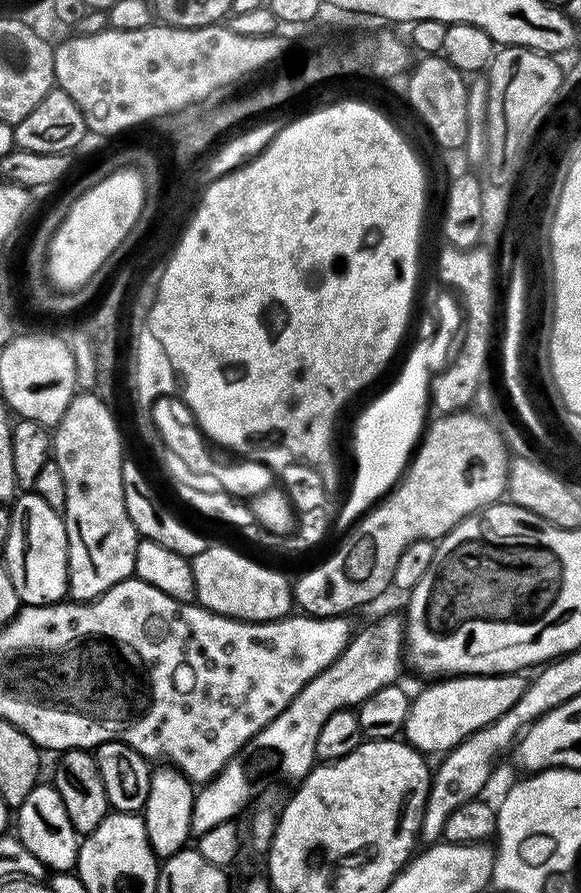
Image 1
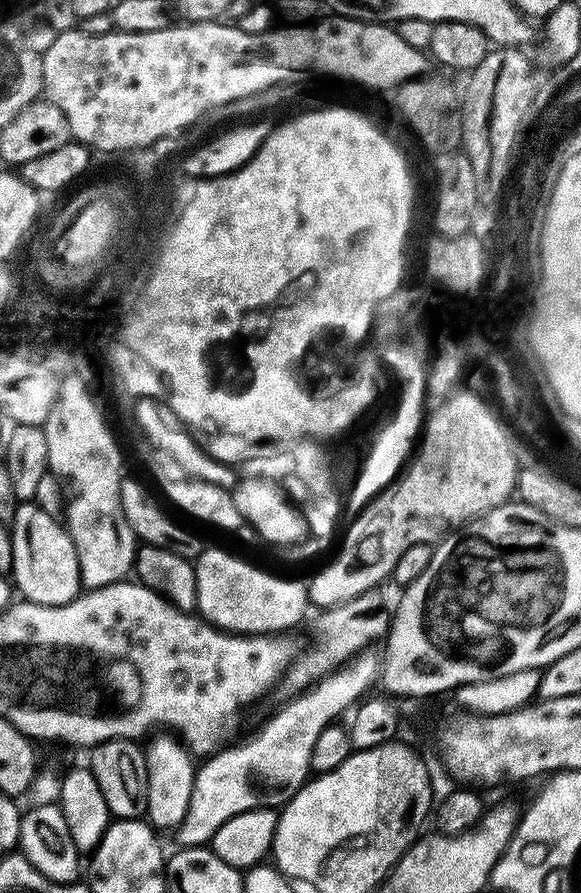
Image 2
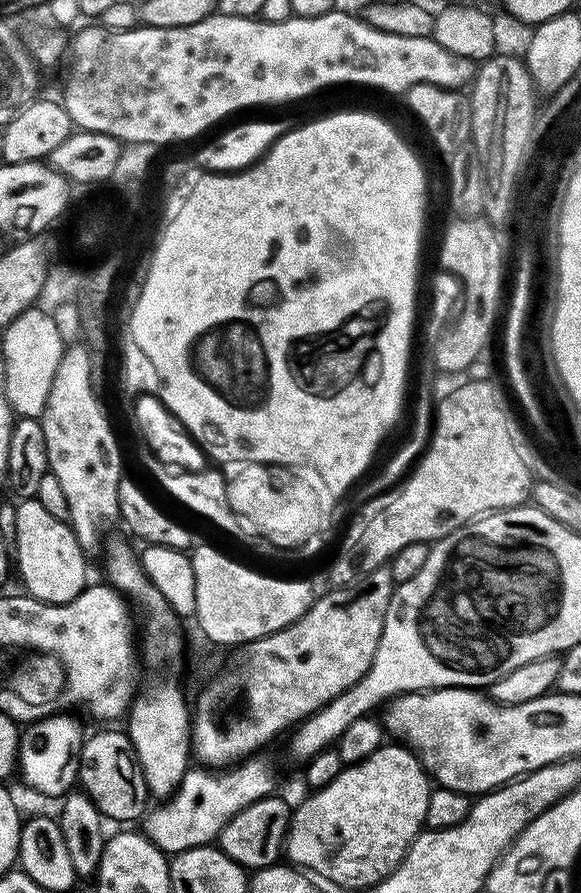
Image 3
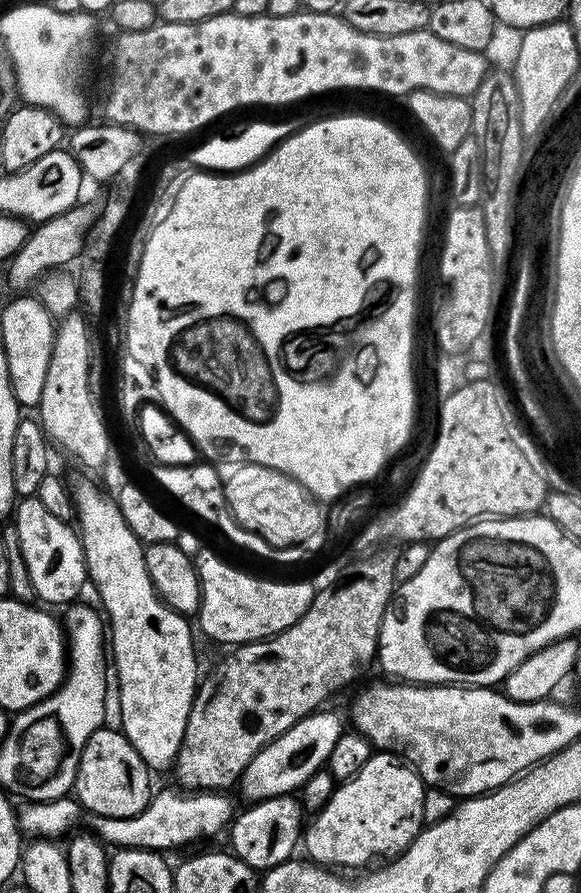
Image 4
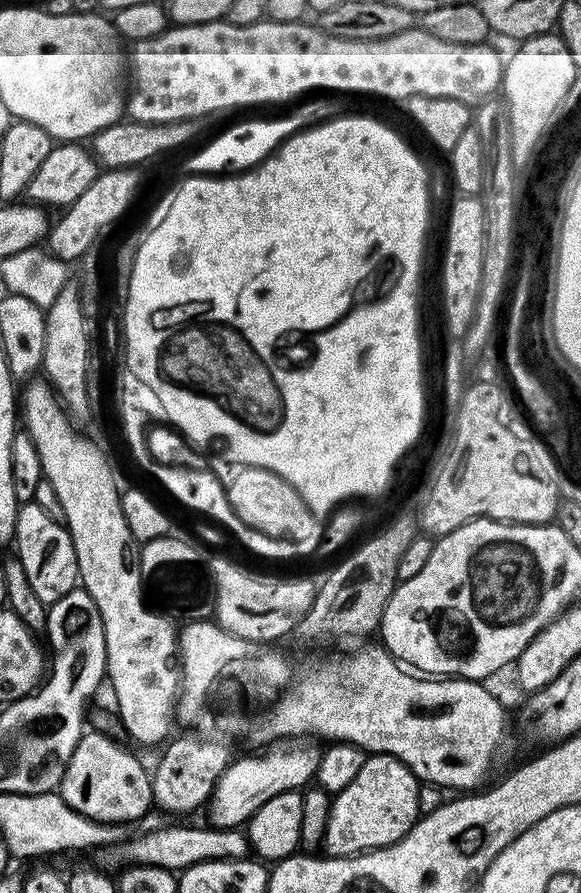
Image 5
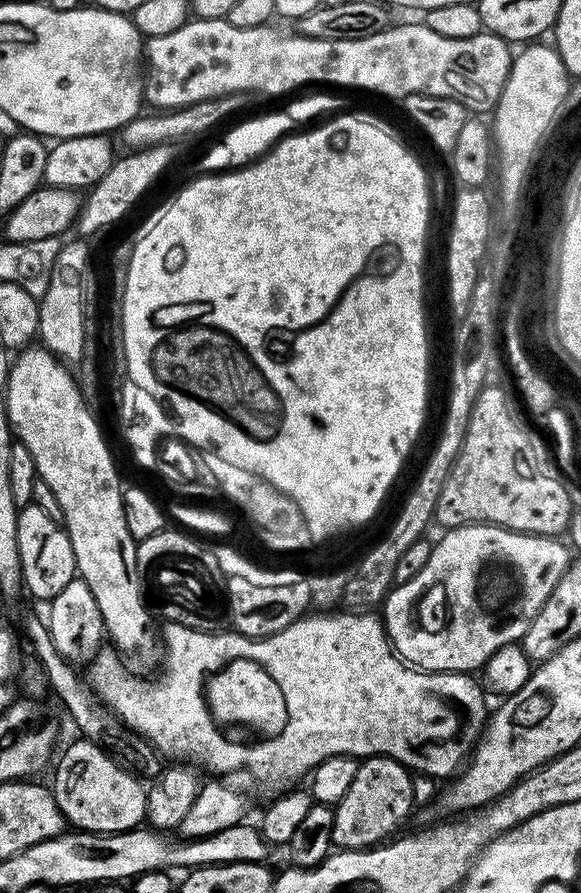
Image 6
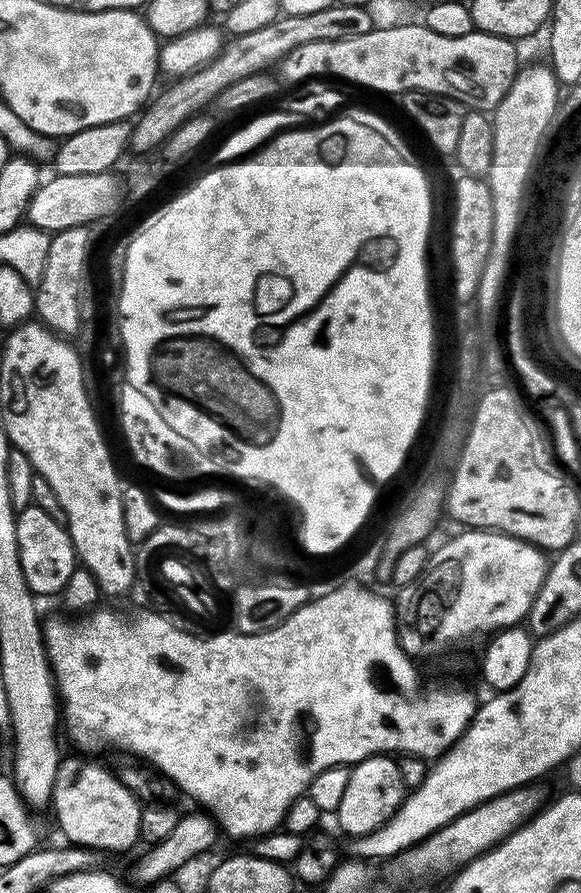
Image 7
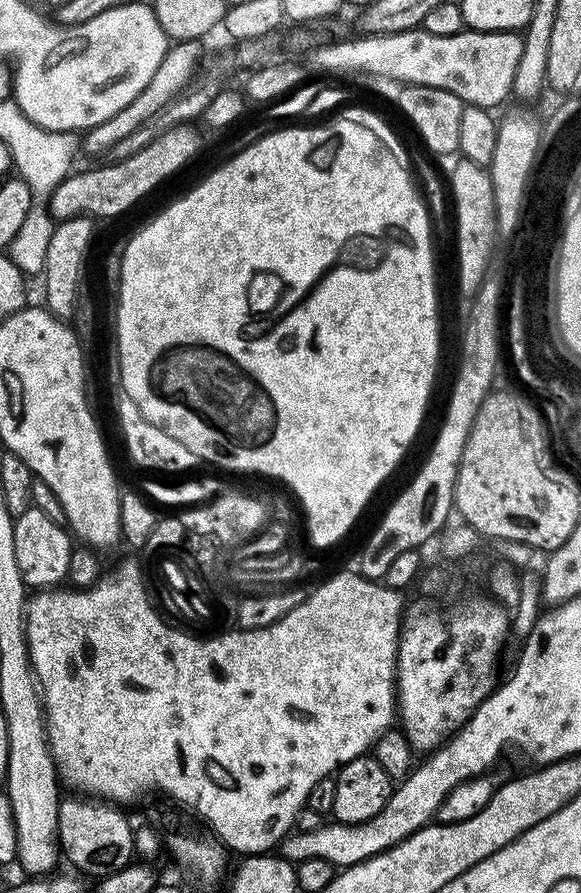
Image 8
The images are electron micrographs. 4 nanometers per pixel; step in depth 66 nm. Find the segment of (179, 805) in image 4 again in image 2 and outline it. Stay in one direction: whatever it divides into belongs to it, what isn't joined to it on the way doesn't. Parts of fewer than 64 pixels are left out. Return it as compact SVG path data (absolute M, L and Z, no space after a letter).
M372 651L358 653L351 660L347 660L341 668L334 669L330 675L316 681L311 688L305 688L303 692L291 697L286 702L288 704L284 705L280 712L273 714L253 740L248 740L245 744L233 743L231 746L225 746L197 767L194 790L190 794L190 806L186 806L186 818L182 818L178 829L180 848L203 848L214 838L222 822L230 822L230 818L251 808L267 806L279 809L287 804L290 798L294 798L294 794L310 779L310 754L314 750L314 742L318 742L318 734L322 734L322 730L326 730L328 724L339 721L344 711L347 713L355 709L379 681L382 656L379 651Z

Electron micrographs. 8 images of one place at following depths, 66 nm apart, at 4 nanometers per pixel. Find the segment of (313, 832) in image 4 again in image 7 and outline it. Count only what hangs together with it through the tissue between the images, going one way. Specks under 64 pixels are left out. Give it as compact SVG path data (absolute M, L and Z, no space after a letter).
M381 754L360 760L350 768L350 782L346 785L342 802L334 814L345 837L368 836L378 830L398 810L406 795L400 765L391 755Z

